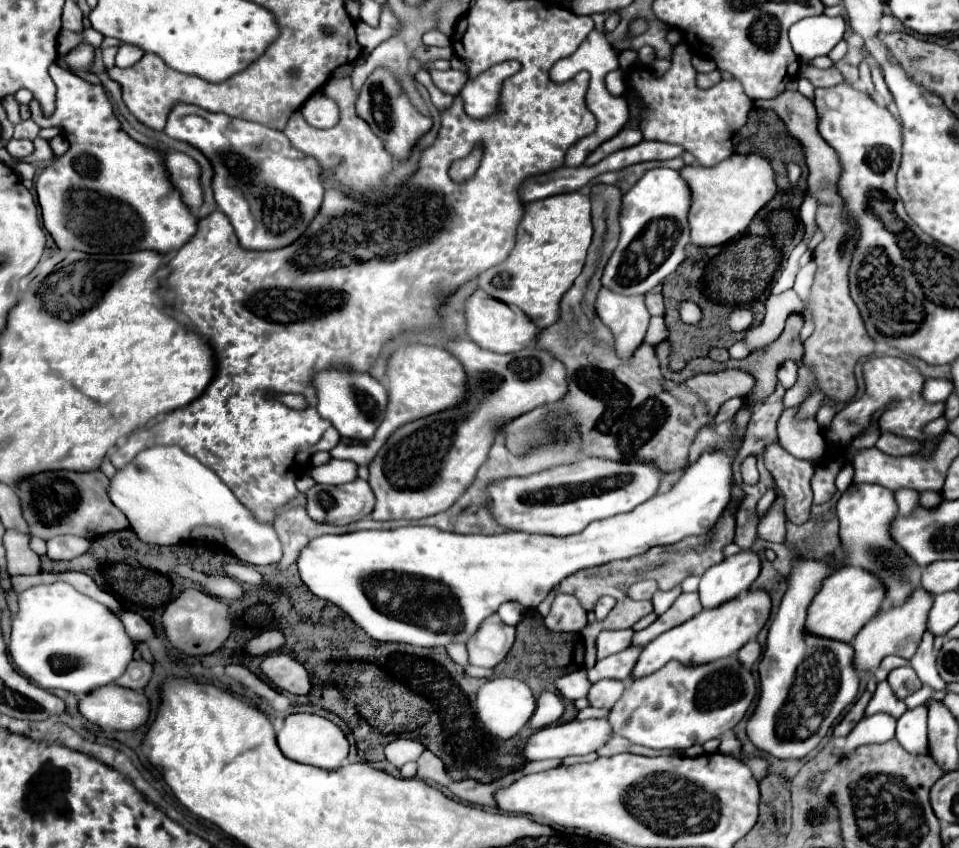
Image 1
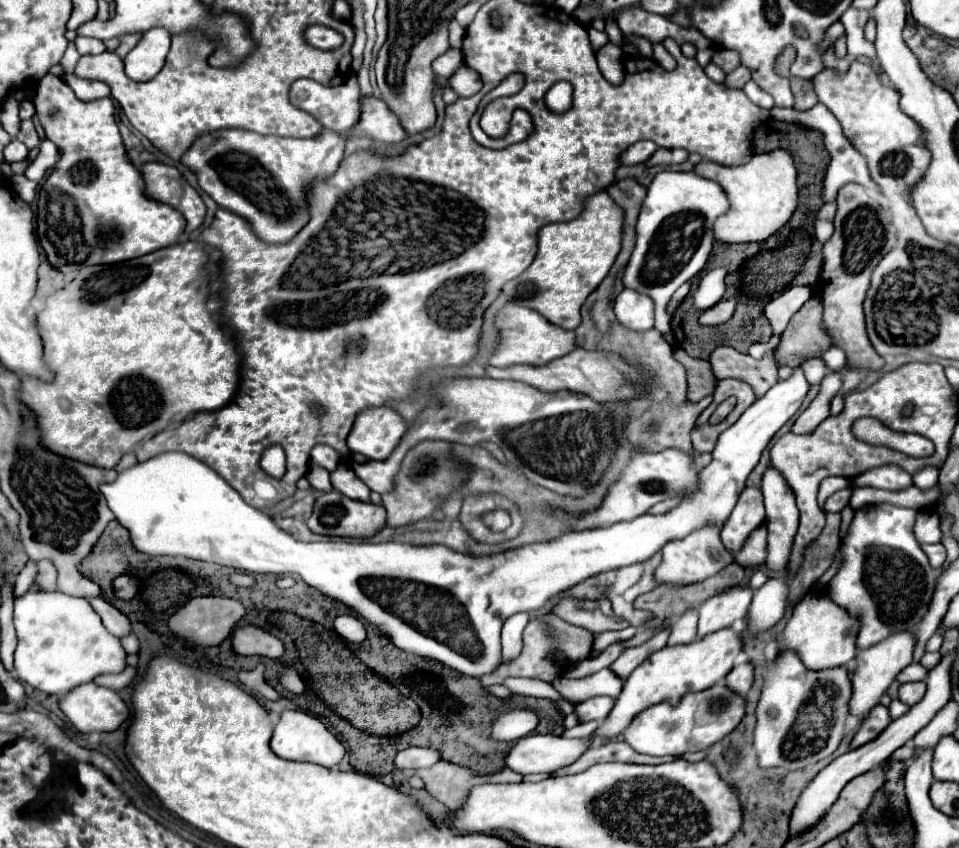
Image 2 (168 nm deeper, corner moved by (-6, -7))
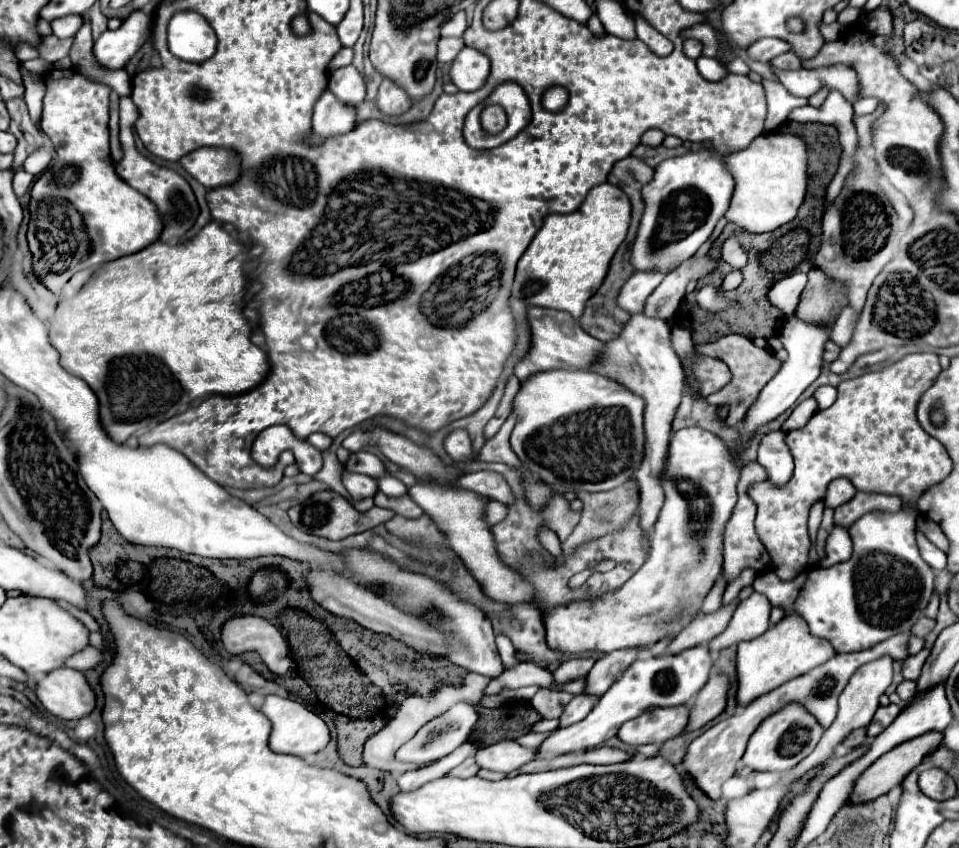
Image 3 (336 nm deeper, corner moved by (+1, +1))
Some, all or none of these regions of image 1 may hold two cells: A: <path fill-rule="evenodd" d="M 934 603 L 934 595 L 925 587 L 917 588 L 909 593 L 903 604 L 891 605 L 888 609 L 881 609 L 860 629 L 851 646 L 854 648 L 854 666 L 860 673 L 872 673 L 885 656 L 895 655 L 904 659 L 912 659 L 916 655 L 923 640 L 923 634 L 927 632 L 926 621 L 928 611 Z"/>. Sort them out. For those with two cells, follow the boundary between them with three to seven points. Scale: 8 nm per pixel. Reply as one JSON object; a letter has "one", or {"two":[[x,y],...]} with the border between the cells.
{"A":"one"}

